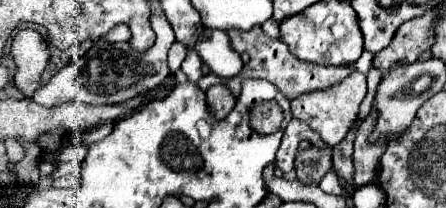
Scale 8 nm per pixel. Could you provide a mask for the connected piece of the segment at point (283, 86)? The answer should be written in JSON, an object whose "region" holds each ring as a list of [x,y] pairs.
{"region":[[[254,26],[254,30],[248,32],[240,32],[240,30],[228,30],[230,36],[230,46],[232,50],[236,50],[238,54],[248,54],[248,60],[244,62],[242,70],[238,76],[230,78],[226,82],[226,88],[234,94],[234,98],[240,96],[240,80],[242,78],[266,78],[270,80],[286,98],[296,98],[300,94],[310,94],[316,90],[326,90],[330,86],[336,86],[338,82],[342,82],[346,76],[350,76],[354,72],[352,66],[340,66],[340,68],[330,68],[330,66],[308,66],[300,60],[296,60],[288,46],[284,42],[276,42],[274,38],[270,38],[268,34],[264,34],[262,26]]]}

